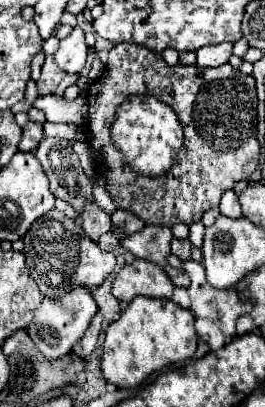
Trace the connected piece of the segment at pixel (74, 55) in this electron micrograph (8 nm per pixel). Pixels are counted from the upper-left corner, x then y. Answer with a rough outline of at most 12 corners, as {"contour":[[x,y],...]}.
{"contour":[[76,26],[54,58],[64,72],[82,72],[88,56]]}

